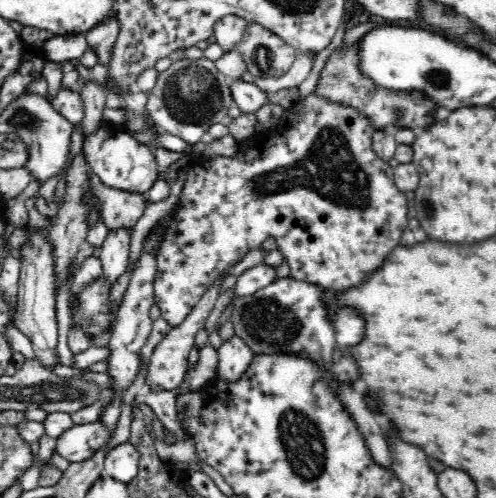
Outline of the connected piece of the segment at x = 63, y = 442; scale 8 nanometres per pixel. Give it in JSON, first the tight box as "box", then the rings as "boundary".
{"box":[55,421,113,463],"boundary":[[[101,421],[73,425],[56,439],[55,452],[69,463],[91,458],[97,448],[113,440],[113,429],[107,429]]]}

